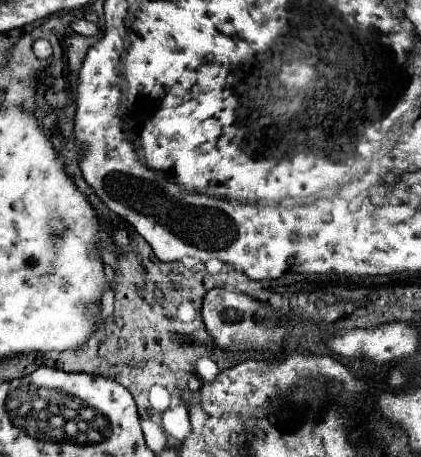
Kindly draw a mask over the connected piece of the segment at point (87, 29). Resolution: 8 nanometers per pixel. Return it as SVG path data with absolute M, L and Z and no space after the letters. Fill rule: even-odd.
M74 20L72 24L70 24L70 28L72 30L76 30L78 34L84 34L84 36L92 36L92 34L96 34L98 32L98 26L96 24L92 24L92 22L88 22L88 20Z

